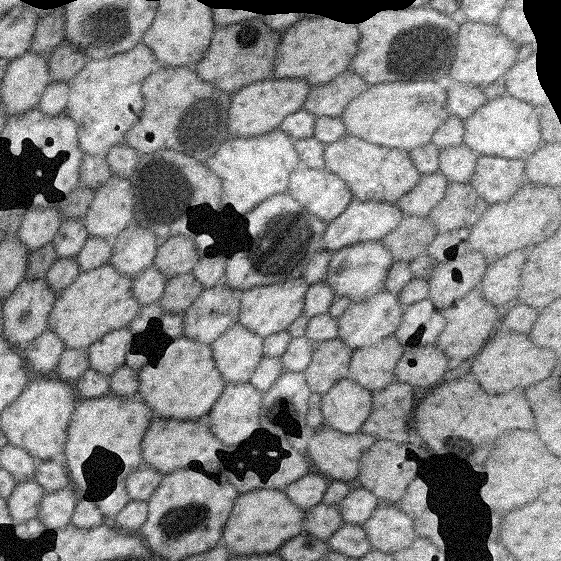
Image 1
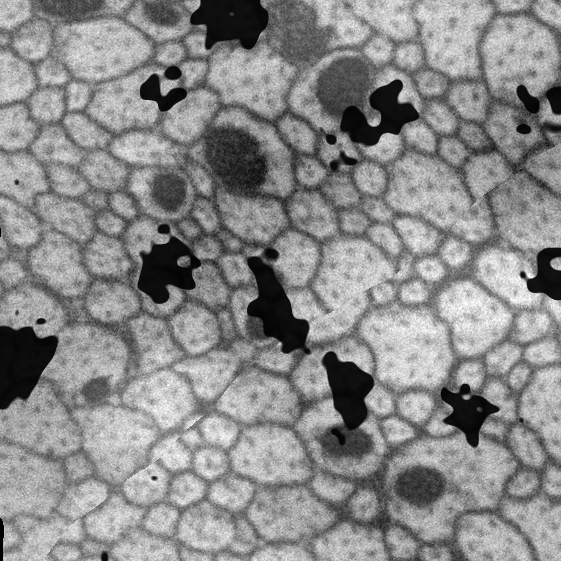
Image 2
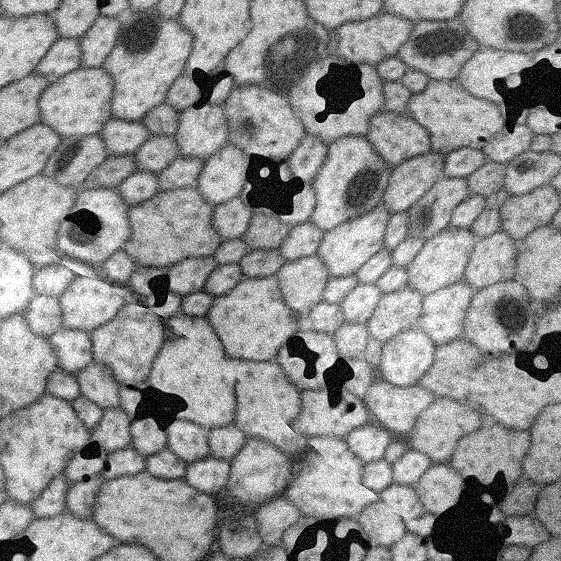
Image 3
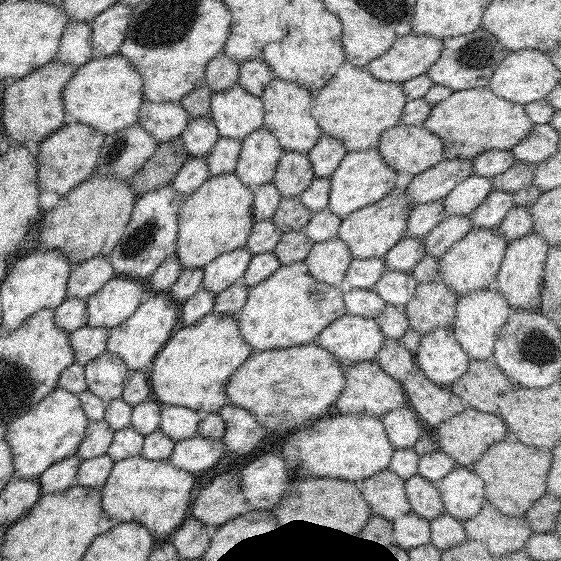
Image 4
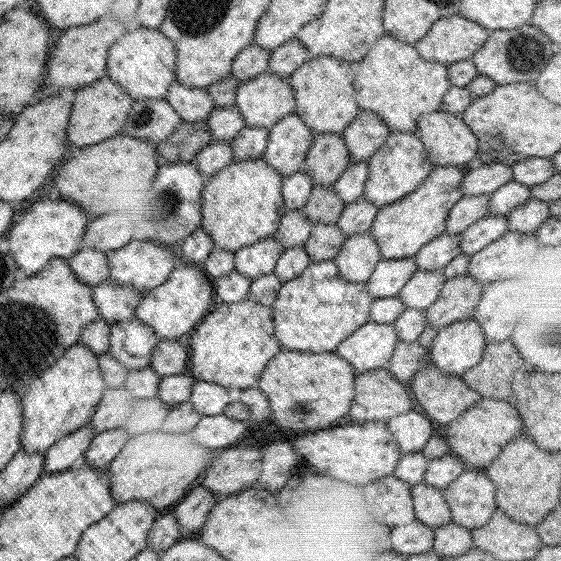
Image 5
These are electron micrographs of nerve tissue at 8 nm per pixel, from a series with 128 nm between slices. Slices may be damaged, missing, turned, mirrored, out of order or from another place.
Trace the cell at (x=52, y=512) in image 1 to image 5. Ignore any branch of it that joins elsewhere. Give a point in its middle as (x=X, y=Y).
(x=174, y=390)

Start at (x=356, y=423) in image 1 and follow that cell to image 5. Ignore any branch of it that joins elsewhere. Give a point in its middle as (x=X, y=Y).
(x=456, y=348)

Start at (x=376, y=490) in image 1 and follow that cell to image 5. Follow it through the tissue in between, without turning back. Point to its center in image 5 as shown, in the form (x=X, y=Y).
(x=476, y=438)

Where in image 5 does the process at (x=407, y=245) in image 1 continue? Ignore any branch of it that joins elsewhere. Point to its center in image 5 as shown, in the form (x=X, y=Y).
(x=559, y=187)

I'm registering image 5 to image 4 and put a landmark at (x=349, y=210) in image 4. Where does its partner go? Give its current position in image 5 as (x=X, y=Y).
(x=376, y=207)

